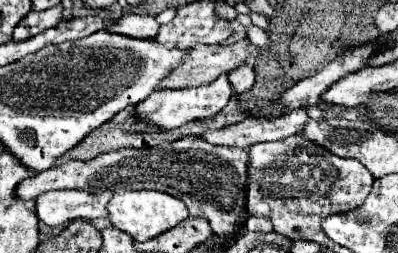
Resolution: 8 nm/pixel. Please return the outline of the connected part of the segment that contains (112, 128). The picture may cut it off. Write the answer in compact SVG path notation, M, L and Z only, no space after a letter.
M126 108L116 116L112 116L108 122L104 122L102 126L98 126L96 130L92 130L78 146L60 156L56 164L68 160L92 160L102 152L122 148L144 148L150 130L156 130L156 126L144 124L140 118L132 116L132 110Z

